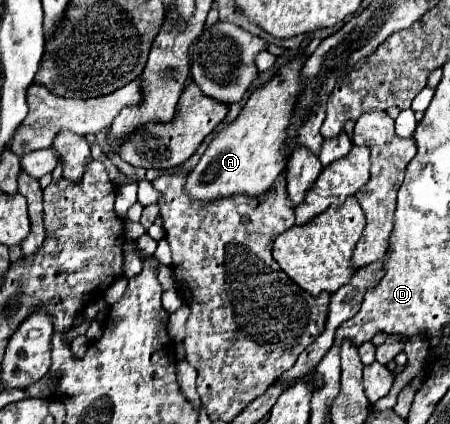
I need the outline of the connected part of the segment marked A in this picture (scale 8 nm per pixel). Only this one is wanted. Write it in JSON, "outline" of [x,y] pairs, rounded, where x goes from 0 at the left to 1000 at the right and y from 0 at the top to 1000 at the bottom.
{"outline":[[[667,137],[627,156],[596,198],[551,231],[529,278],[476,321],[436,396],[413,420],[409,453],[427,472],[467,476],[471,467],[507,467],[516,458],[569,467],[600,443],[636,387],[627,335],[636,330],[636,302],[644,288],[640,269],[649,269],[667,208],[667,160]]]}

